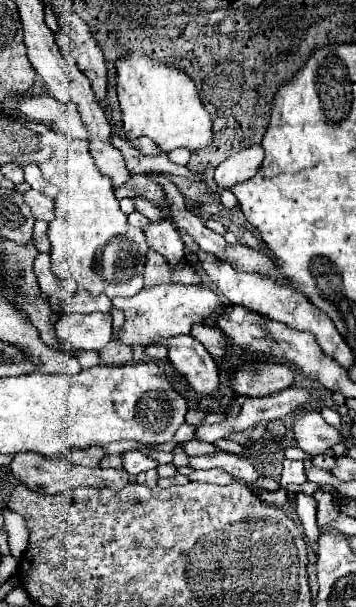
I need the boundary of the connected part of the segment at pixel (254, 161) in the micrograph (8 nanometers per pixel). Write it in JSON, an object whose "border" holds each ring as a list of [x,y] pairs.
{"border":[[[259,144],[235,152],[233,156],[229,156],[223,164],[219,164],[215,168],[217,188],[229,190],[229,188],[233,188],[233,184],[253,178],[257,174],[257,168],[261,168],[263,158],[265,158],[265,154]]]}

